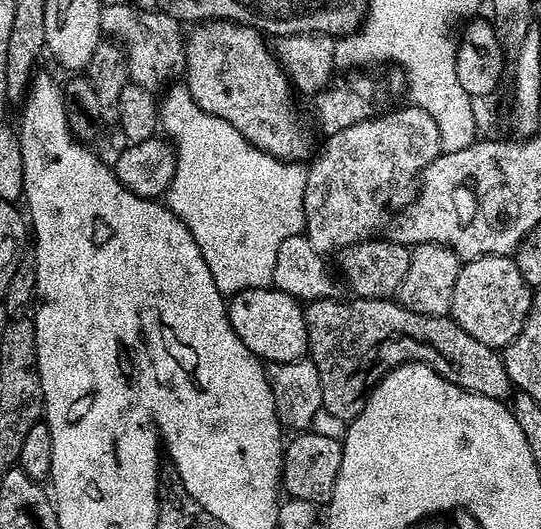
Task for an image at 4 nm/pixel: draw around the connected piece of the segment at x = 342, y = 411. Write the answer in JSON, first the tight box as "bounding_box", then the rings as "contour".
{"bounding_box":[304,296,511,424],"contour":[[[353,296],[350,297],[350,299],[350,302],[341,302],[342,300],[338,300],[337,298],[320,298],[319,300],[308,303],[308,305],[304,307],[305,323],[307,324],[307,340],[309,341],[308,357],[312,358],[315,368],[319,368],[319,384],[323,387],[321,408],[327,412],[331,412],[331,416],[339,416],[339,420],[343,420],[347,424],[352,422],[354,418],[359,416],[359,412],[363,412],[365,399],[369,397],[373,387],[376,386],[385,375],[391,373],[395,367],[402,366],[404,362],[422,362],[425,366],[432,368],[436,374],[443,376],[443,380],[447,380],[451,384],[455,384],[459,388],[463,388],[472,394],[487,396],[488,398],[499,398],[502,400],[510,397],[511,383],[502,355],[498,353],[498,351],[492,350],[487,344],[479,344],[479,340],[475,340],[475,336],[463,332],[463,328],[459,328],[459,324],[454,322],[452,317],[429,318],[426,314],[406,310],[404,306],[387,298],[359,298]]]}

